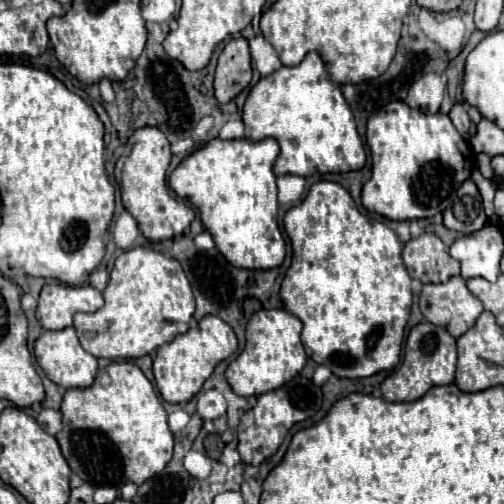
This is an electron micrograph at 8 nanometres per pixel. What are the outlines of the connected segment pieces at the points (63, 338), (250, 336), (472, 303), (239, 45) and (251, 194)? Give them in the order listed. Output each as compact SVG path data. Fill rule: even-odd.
M66 327L60 331L42 331L42 335L34 343L34 357L36 357L38 365L42 367L42 371L48 375L48 379L52 379L56 385L60 385L64 389L90 387L90 383L94 381L94 375L98 371L96 357L80 347L74 327Z
M260 309L246 325L246 347L228 365L226 379L236 395L250 397L278 389L294 375L298 375L306 363L306 353L300 341L302 321L284 309Z
M456 275L446 283L424 285L420 293L420 311L430 323L448 329L454 337L460 337L474 325L484 307L468 291L464 279Z
M244 37L230 39L224 51L218 57L214 91L218 103L232 101L242 89L250 85L252 67L250 67L250 49Z
M210 139L206 145L198 147L190 153L168 178L169 188L179 197L188 197L198 209L206 231L216 241L218 251L232 263L234 267L244 269L272 269L282 265L284 261L284 239L278 227L278 189L276 189L276 175L272 171L274 159L278 157L278 143L276 139L262 139L262 141L248 141L248 139Z

